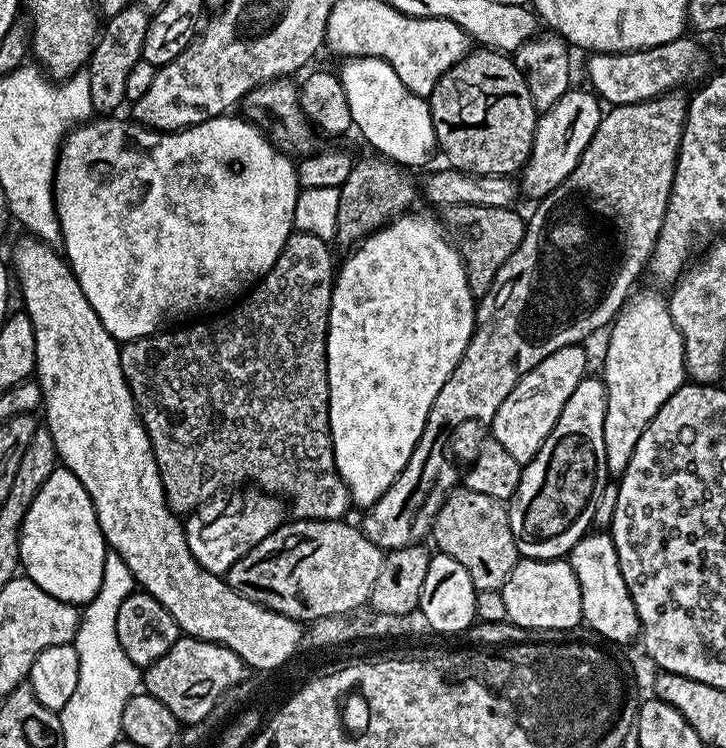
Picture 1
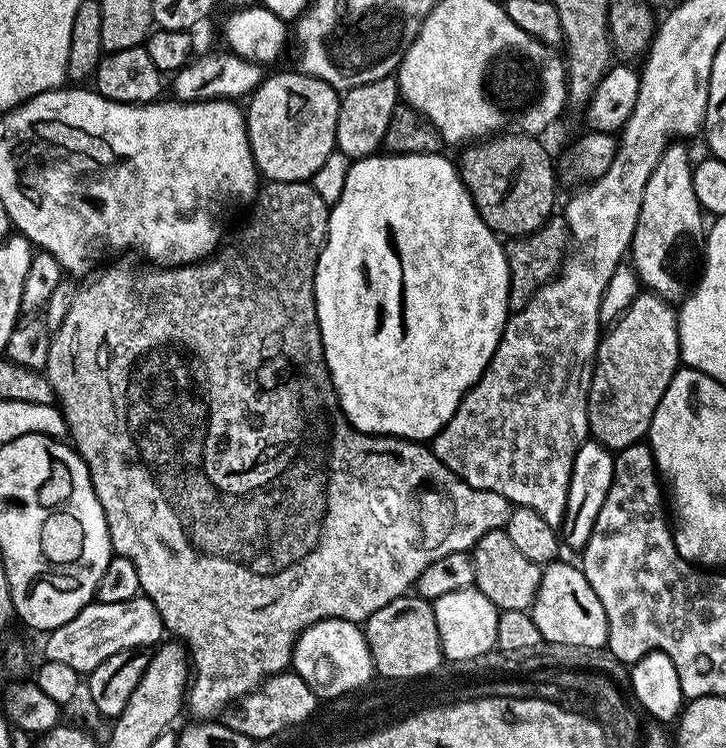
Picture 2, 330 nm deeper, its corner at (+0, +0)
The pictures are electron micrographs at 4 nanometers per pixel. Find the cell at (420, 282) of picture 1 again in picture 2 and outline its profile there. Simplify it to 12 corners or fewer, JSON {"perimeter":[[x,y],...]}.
{"perimeter":[[444,154],[348,165],[314,290],[353,428],[428,442],[508,321]]}

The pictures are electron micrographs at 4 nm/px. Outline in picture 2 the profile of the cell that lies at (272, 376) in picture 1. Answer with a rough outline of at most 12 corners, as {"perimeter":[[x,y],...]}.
{"perimeter":[[268,182],[44,367],[219,717],[513,504],[360,432]]}

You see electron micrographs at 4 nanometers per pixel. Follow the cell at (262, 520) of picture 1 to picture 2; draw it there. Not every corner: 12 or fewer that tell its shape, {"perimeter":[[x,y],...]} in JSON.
{"perimeter":[[154,602],[87,604],[47,633],[44,656],[91,674],[161,643]]}

